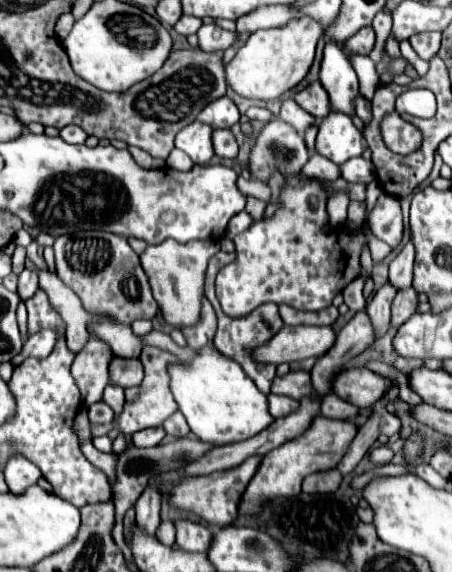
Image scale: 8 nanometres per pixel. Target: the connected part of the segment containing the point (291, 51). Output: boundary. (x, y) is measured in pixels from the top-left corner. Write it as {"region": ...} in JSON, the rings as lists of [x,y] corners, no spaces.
{"region":[[[309,17],[287,23],[285,27],[259,29],[251,33],[247,43],[225,65],[229,89],[233,89],[237,95],[245,99],[259,99],[259,101],[279,99],[289,89],[297,87],[309,73],[315,59],[315,45],[321,35],[323,27]]]}

